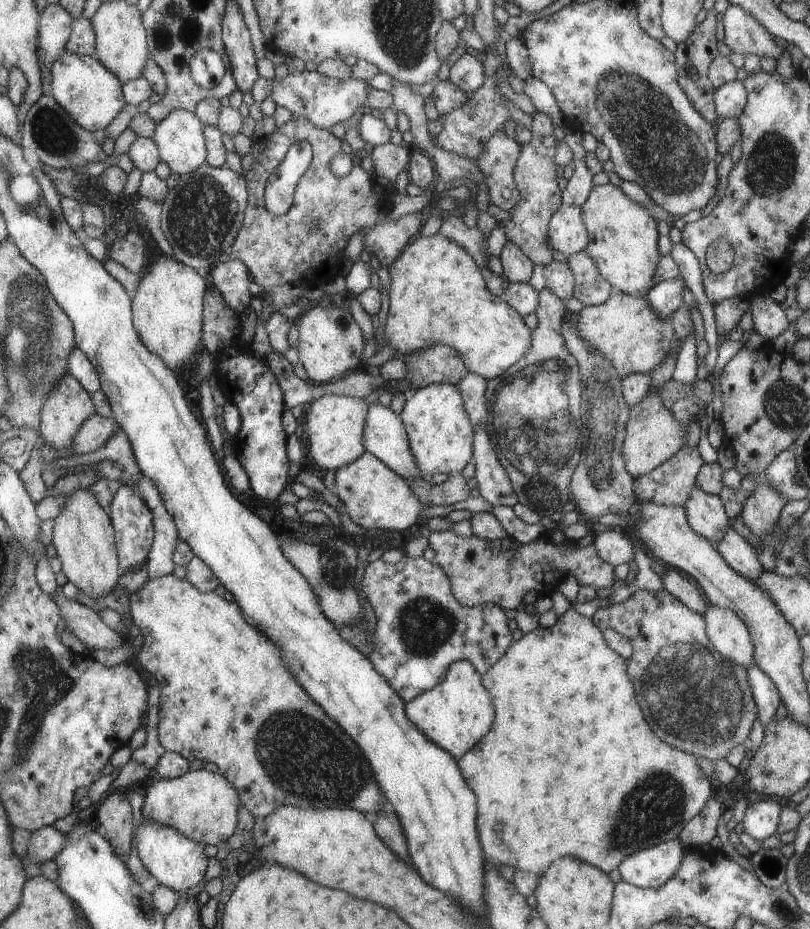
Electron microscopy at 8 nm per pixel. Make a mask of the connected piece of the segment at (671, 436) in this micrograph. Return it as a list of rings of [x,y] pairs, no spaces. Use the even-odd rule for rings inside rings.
[[[651,393],[630,408],[622,457],[624,467],[633,478],[646,475],[686,444],[684,426],[673,416],[670,409],[663,407],[661,402],[655,393]]]

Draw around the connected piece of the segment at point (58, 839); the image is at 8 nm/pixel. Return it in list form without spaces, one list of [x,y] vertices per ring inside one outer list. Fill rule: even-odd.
[[[47,825],[32,833],[31,842],[26,856],[26,862],[34,862],[40,866],[53,861],[66,847],[67,834],[60,832],[53,825]]]

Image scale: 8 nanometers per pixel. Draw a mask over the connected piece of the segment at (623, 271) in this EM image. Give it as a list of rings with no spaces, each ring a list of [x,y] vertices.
[[[608,182],[593,186],[589,198],[580,208],[590,235],[590,242],[584,251],[594,260],[598,272],[614,292],[621,291],[634,297],[645,295],[653,284],[651,276],[659,260],[657,226],[649,212],[641,203],[629,199],[619,187]]]

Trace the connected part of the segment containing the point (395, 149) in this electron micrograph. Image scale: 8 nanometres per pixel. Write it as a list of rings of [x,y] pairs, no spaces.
[[[391,143],[375,145],[369,155],[375,175],[386,178],[394,194],[394,180],[402,169],[407,169],[409,157],[409,148]]]

